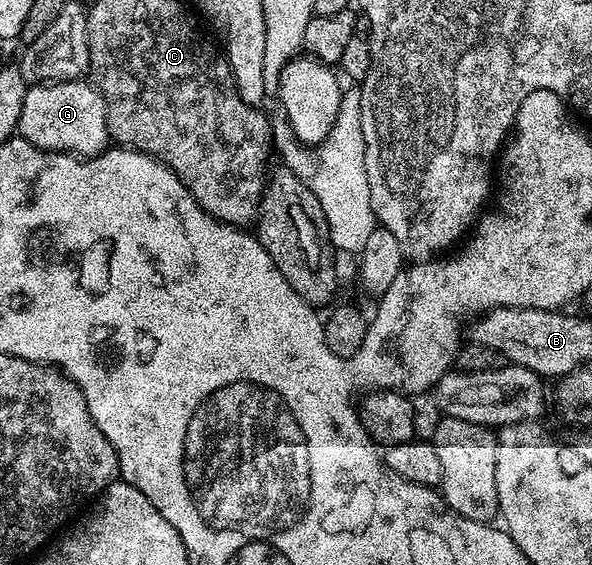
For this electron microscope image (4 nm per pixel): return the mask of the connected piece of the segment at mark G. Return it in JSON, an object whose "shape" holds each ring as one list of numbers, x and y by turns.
{"shape":[[88,80,74,82,42,82,29,85,26,100,22,100,22,114,16,125,19,137,39,150,74,154,90,158,109,149,106,104,95,86]]}

